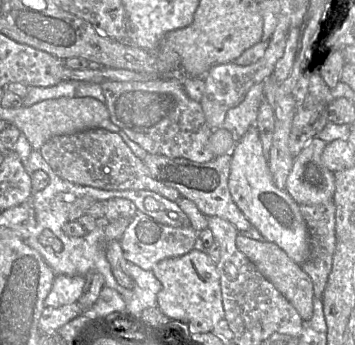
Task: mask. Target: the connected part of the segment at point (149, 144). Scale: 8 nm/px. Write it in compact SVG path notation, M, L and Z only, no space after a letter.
M104 80L100 86L109 112L109 120L149 154L186 158L198 163L212 161L215 156L209 149L209 138L213 130L205 119L200 102L192 100L186 94L181 80Z

